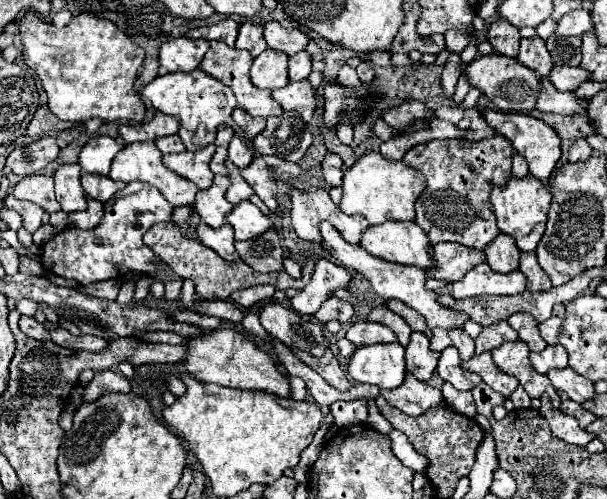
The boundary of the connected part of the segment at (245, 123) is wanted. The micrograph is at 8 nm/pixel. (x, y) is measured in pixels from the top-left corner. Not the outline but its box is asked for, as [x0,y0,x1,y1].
[232,109,264,137]

